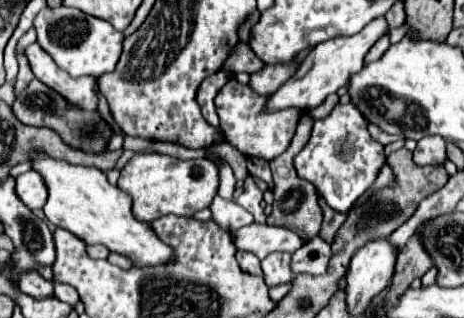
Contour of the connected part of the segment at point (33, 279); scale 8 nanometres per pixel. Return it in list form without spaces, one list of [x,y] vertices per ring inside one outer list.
[[[25,273],[19,279],[19,289],[33,299],[47,299],[55,295],[51,281],[47,281],[45,277],[39,277],[39,273]]]

